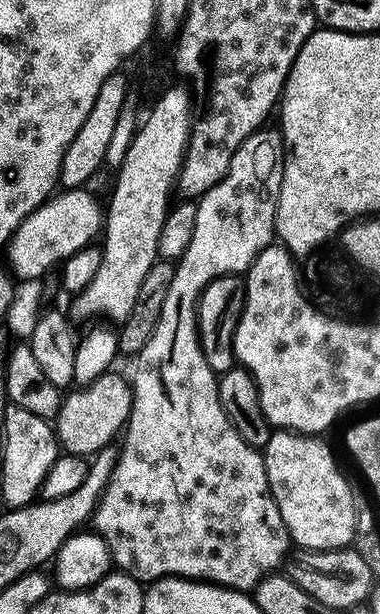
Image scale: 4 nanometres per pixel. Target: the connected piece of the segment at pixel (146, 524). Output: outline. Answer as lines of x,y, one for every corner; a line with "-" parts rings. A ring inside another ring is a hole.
260,133
249,137
249,141
245,141
245,145
241,145
241,149
237,149
237,157
233,157
233,165
229,165
229,173
225,177
225,181
218,183
210,193
198,200
199,212
195,215
195,228
191,231
187,252
184,253
183,260
180,261
179,268
176,269
175,276
172,277
171,284
167,287
167,296
164,297
163,308
159,311
159,324
156,325
151,340
144,345
143,352
139,355
139,364
135,367
133,409
131,410
131,421
127,424
125,438
122,440
122,443
124,442
123,452
119,455
119,464
116,465
115,472
112,473
111,480
107,483
107,492
104,493
103,500
100,503
98,500
93,511
94,534
100,535
105,541
105,545
109,545
112,564
122,574
132,575
134,579
140,581
189,579
209,583
216,587
227,587
231,591
251,593
261,585
261,581
276,574
287,563
293,551
291,534
281,517
281,509
277,509
277,501
271,492
269,473
263,460
264,452
258,447
249,445
241,437
241,433
237,433
237,429
233,429
233,421
229,421
225,409
221,409
219,379
205,357
203,346
199,343
199,298
203,295
204,289
214,279
220,279
226,275
242,276
255,264
257,257
261,257
263,250
272,246
277,239
275,214
279,208
277,202
279,186
283,184
285,144
282,134
266,134

